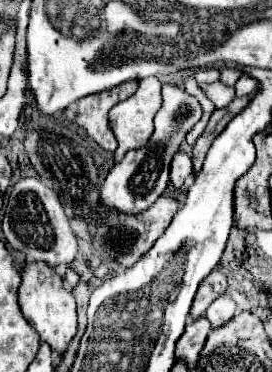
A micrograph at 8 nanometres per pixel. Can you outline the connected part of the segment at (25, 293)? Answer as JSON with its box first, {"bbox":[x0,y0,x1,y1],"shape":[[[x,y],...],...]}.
{"bbox":[19,262,77,354],"shape":[[[29,262],[23,270],[23,282],[19,288],[19,304],[23,310],[23,316],[29,320],[29,324],[35,328],[39,338],[47,342],[55,352],[63,354],[77,334],[77,308],[75,298],[69,290],[63,286],[63,278],[49,268],[43,262]]]}

